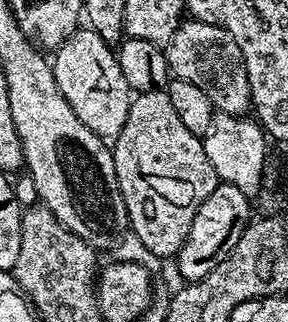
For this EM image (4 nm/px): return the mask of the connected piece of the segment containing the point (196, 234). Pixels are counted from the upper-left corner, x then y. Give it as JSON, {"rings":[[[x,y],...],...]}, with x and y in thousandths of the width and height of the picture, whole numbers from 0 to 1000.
{"rings":[[[760,565],[722,602],[722,615],[681,652],[681,677],[667,677],[667,714],[653,714],[653,739],[611,798],[618,845],[635,857],[635,873],[691,870],[708,851],[736,851],[792,789],[833,752],[833,727],[847,727],[858,696],[875,680],[868,661],[872,612],[819,590],[819,578]]]}

